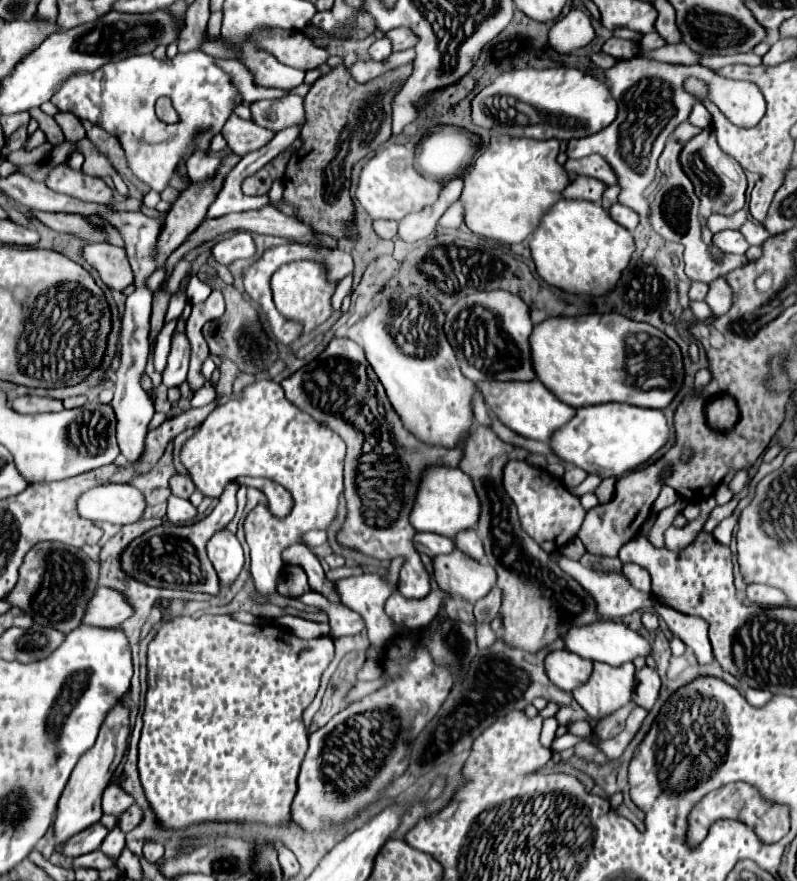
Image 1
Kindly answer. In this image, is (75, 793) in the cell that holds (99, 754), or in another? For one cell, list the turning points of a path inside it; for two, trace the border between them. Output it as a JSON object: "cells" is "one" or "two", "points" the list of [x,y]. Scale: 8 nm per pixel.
{"cells":"one","points":[[91,776]]}

